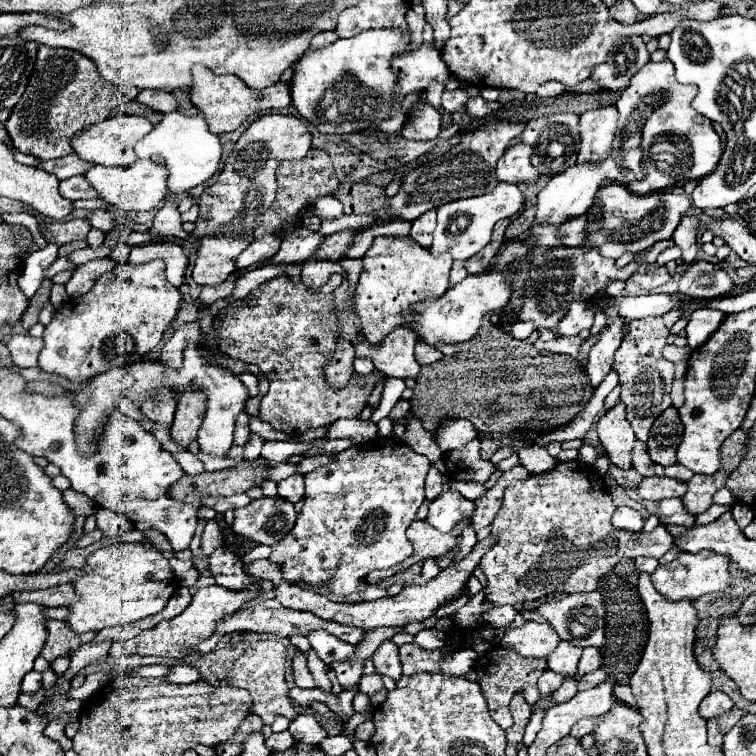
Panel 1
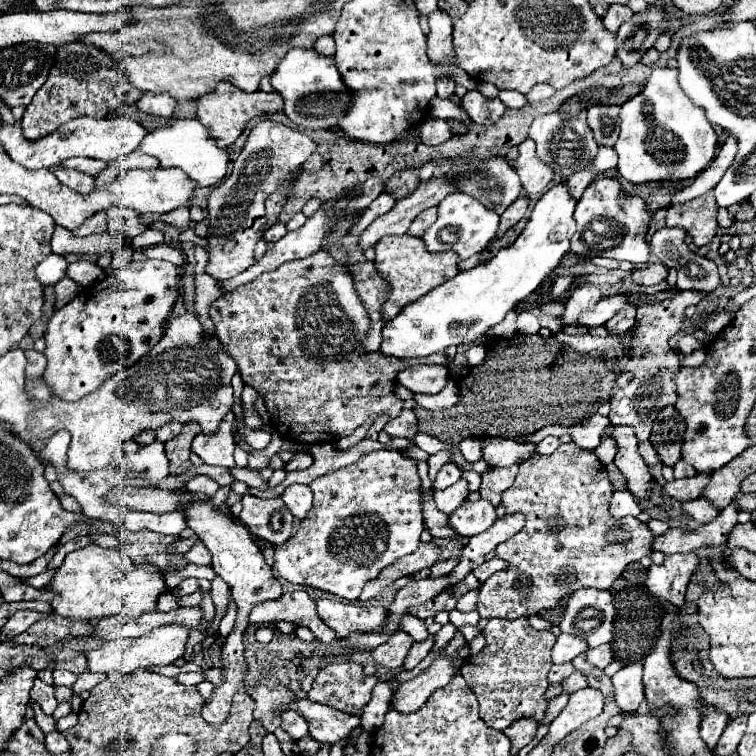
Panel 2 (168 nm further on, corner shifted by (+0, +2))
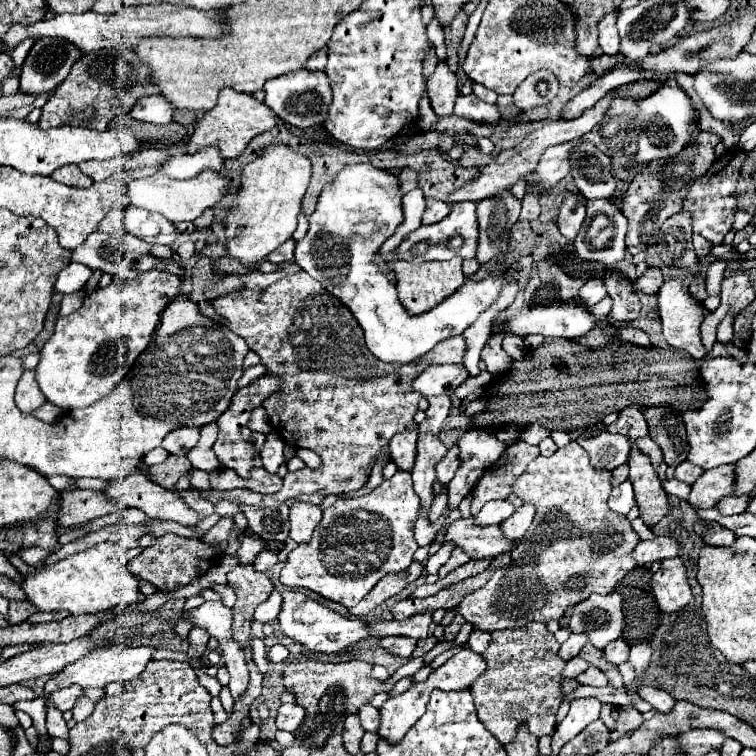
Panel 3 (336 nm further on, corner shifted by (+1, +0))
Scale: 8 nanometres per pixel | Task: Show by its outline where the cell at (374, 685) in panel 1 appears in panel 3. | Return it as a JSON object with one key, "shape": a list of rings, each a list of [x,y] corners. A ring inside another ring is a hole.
{"shape":[[[366,703],[366,705],[360,709],[358,717],[360,717],[360,721],[362,721],[362,725],[364,725],[364,729],[366,729],[366,731],[376,733],[376,725],[380,723],[378,709],[376,709],[376,707],[372,707],[372,705],[368,705],[368,703]]]}

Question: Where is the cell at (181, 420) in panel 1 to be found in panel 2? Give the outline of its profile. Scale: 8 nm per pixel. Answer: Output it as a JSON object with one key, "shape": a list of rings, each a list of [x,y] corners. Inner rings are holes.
{"shape":[[[185,423],[183,431],[165,443],[165,453],[171,461],[171,473],[183,473],[191,463],[189,463],[189,455],[191,455],[191,441],[195,439],[195,435],[201,433],[201,427],[197,423]]]}

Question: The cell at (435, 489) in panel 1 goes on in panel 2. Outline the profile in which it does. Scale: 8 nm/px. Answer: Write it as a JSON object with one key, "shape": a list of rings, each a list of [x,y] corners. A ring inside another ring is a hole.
{"shape":[[[447,463],[445,467],[439,469],[439,473],[437,473],[435,481],[433,481],[433,487],[435,487],[435,489],[447,489],[449,485],[453,485],[453,483],[459,481],[459,479],[461,479],[459,467],[457,467],[455,463]]]}

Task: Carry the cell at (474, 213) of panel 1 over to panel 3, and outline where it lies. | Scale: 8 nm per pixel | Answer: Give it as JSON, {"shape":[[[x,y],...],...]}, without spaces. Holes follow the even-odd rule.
{"shape":[[[464,201],[454,203],[448,217],[444,217],[440,223],[434,225],[420,225],[416,231],[412,231],[398,247],[398,257],[402,261],[448,261],[454,255],[460,255],[462,259],[476,257],[476,245],[478,245],[478,221],[476,221],[476,203]],[[460,237],[460,243],[454,245],[454,239]]]}

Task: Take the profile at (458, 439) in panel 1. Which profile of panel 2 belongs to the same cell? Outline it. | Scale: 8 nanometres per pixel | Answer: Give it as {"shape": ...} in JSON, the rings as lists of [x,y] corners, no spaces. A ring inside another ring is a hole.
{"shape":[[[485,437],[483,441],[485,441],[483,459],[491,467],[511,467],[517,463],[525,463],[537,453],[535,443],[519,443],[515,439],[495,439],[495,437]]]}

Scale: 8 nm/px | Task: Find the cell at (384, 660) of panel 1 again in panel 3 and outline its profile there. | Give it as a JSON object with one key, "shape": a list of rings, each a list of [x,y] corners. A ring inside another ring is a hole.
{"shape":[[[384,637],[380,641],[380,645],[392,653],[392,655],[398,655],[398,657],[410,657],[412,651],[416,649],[416,639],[412,637]]]}

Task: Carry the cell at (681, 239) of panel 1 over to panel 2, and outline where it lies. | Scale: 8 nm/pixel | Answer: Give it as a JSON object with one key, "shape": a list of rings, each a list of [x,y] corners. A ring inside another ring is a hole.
{"shape":[[[705,193],[687,203],[671,205],[667,211],[667,225],[681,227],[687,235],[691,235],[697,247],[709,243],[717,231],[717,203],[713,193]]]}

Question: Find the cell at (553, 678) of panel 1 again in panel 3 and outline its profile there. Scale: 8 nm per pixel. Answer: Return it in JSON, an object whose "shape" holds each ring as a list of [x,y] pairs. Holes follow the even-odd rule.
{"shape":[[[574,657],[574,659],[570,659],[570,661],[566,663],[566,667],[564,667],[564,677],[578,677],[578,675],[584,673],[588,667],[590,667],[588,661],[584,661],[582,657]]]}

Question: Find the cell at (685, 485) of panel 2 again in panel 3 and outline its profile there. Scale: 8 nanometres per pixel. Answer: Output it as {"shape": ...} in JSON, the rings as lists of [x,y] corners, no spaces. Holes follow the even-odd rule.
{"shape":[[[720,465],[716,469],[704,471],[692,485],[690,505],[694,505],[696,509],[714,507],[720,503],[720,499],[732,495],[734,487],[736,487],[734,465]]]}

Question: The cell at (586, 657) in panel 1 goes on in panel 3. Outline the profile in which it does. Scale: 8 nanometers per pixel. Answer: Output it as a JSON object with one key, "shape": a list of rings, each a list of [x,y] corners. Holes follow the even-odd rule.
{"shape":[[[616,639],[604,649],[606,661],[610,661],[614,665],[620,665],[620,663],[628,661],[628,653],[630,653],[630,643],[626,639]]]}

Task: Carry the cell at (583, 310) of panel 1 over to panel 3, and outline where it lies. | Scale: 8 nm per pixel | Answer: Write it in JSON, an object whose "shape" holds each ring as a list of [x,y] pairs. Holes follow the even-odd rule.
{"shape":[[[592,277],[588,279],[582,287],[580,287],[580,299],[584,305],[596,305],[598,301],[602,301],[608,293],[606,293],[606,287],[604,287],[604,279],[598,279],[598,277]]]}

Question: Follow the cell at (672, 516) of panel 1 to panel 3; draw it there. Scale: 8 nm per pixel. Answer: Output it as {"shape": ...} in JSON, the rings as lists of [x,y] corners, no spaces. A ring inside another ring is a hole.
{"shape":[[[744,493],[744,495],[726,497],[724,501],[720,501],[718,509],[724,515],[736,515],[736,513],[746,513],[748,511],[748,505],[750,505],[750,493]]]}

